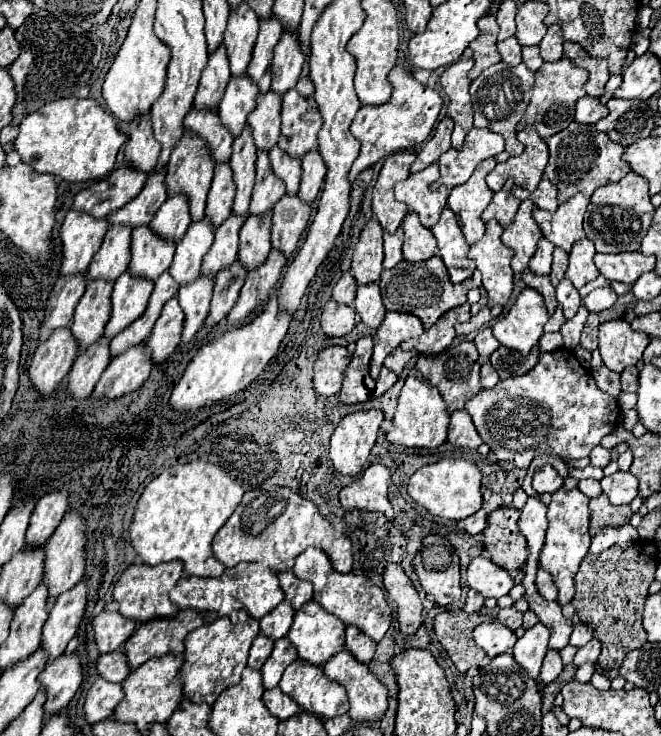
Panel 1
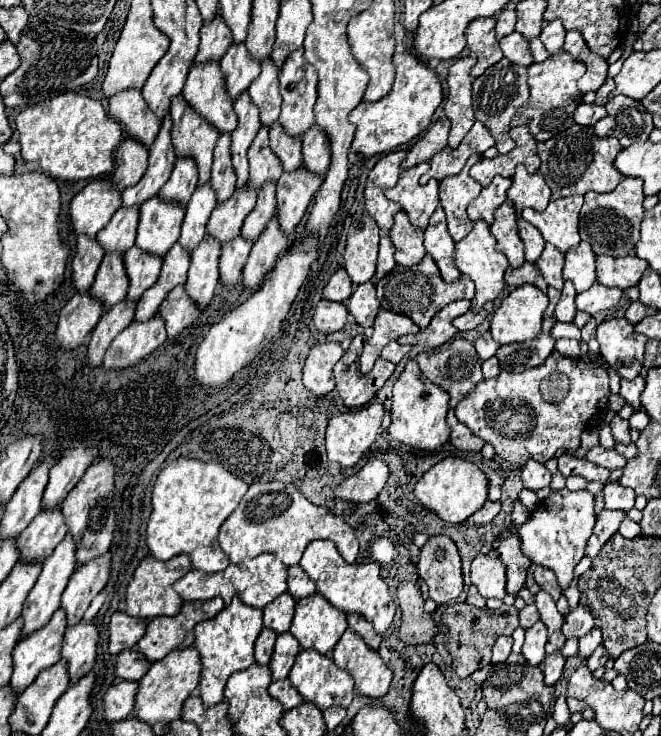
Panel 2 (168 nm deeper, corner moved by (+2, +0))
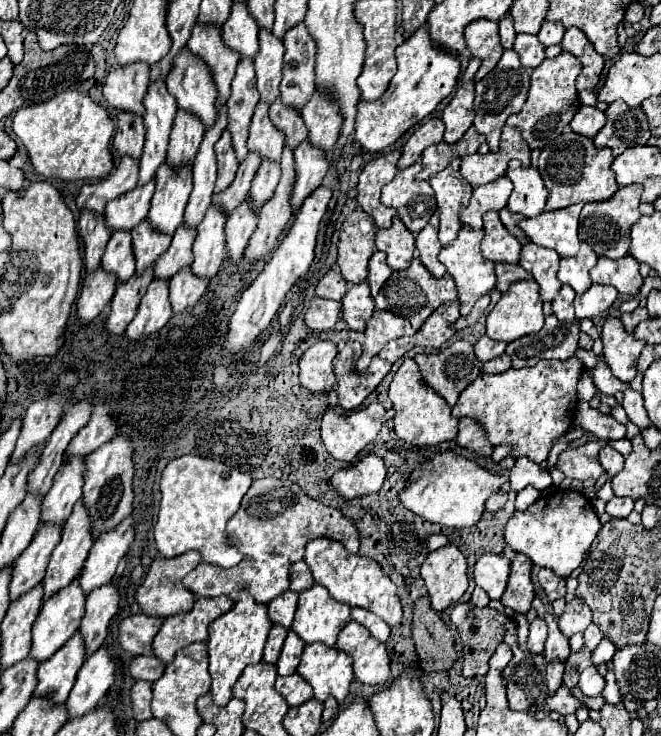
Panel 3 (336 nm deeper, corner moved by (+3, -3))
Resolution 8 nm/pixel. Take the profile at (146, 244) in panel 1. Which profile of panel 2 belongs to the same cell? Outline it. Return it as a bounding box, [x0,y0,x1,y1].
[136,195,184,255]

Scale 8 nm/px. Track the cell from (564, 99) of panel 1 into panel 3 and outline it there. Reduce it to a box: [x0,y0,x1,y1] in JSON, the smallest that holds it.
[507,52,581,150]

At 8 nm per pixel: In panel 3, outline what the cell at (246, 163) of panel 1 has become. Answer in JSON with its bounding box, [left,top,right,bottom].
[227,58,259,162]

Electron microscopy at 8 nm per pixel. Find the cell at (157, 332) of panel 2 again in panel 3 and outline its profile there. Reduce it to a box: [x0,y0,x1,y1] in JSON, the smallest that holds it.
[125,280,171,342]

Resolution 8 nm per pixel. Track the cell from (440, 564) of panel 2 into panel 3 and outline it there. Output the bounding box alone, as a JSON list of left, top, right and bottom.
[421,544,467,612]

